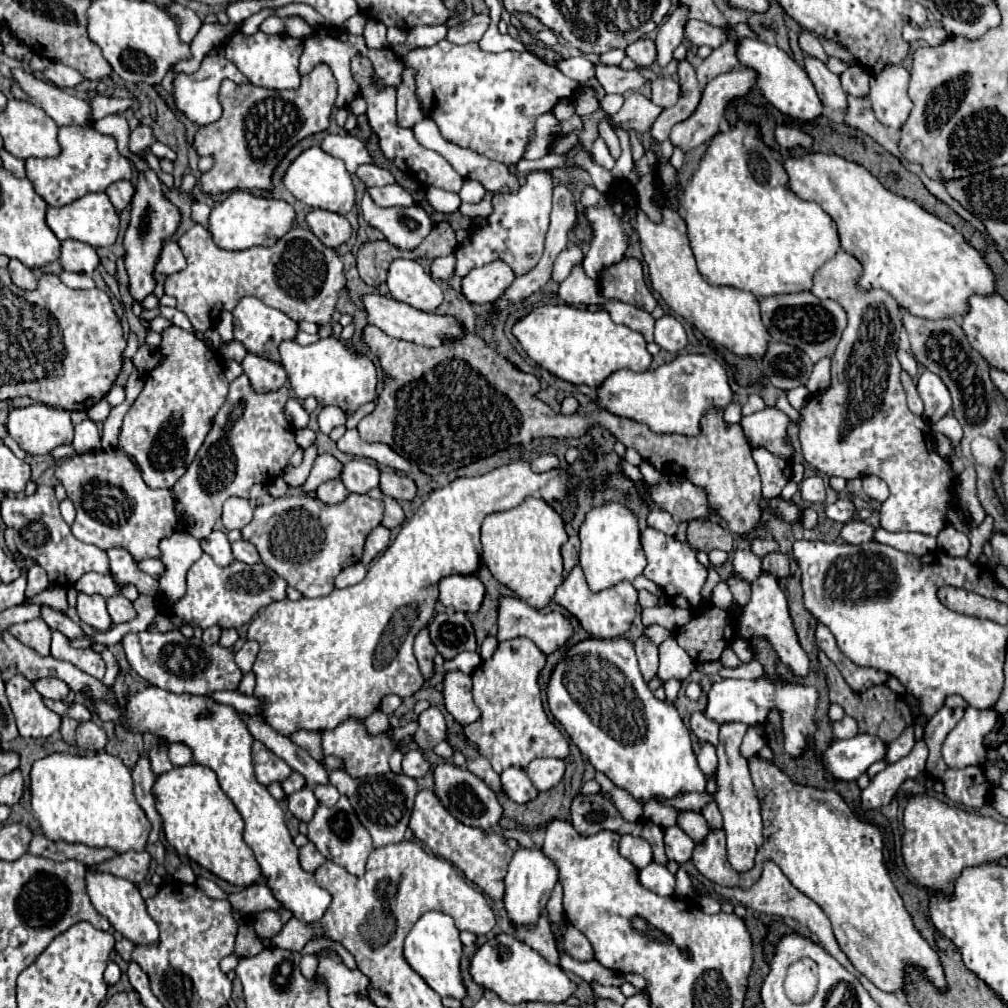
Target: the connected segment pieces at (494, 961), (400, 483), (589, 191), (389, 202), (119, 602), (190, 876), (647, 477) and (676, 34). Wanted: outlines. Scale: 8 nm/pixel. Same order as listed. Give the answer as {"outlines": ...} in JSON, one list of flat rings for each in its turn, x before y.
{"outlines":[[[506,933,496,935,474,953,470,961,470,973,478,985,498,993,498,997,502,997,506,1003,526,1003,526,1001,564,1003,576,991,576,985,558,965,548,963,532,947,518,941,514,935]],[[382,473,380,489,396,501,412,501,416,497,416,483,400,473]],[[590,185,590,187,586,187,586,189,584,189,584,193,582,193,582,199,580,199,580,201,582,201,582,205,584,205,584,207,590,207,590,205,596,205,600,197,602,197,602,193,600,193,596,187,592,187,592,185]],[[386,185,382,189,368,189,370,197,380,207,412,207,414,199,400,185]],[[118,593,118,595,114,595,114,597,108,599,108,613,110,613,114,625,132,621,136,617,136,611,134,611,132,603,122,593]],[[182,863,177,871,173,874,173,877,182,883,194,885,196,882,196,876,191,870,192,869,188,863]],[[646,461,640,465,640,473,644,475,644,481,650,483,652,487,656,487,656,485,662,481,662,475,660,475,650,463,646,463]],[[678,5,670,17,666,19,666,23,660,25,658,29,658,37,656,37,656,49,658,49,658,57,656,63,660,67,666,67,672,61,672,53,674,49,682,43,682,25,686,25,686,9,682,9,682,5]]]}

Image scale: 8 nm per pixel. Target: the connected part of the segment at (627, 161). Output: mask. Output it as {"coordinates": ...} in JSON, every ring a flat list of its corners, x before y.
{"coordinates":[[616,129,618,137,620,137,620,145,622,145,622,155,618,157,614,169,612,169,612,175,616,179,626,179,626,175,632,171,634,167,634,159,632,159,632,149,630,149,630,139,628,139,628,133,622,131,622,129]]}

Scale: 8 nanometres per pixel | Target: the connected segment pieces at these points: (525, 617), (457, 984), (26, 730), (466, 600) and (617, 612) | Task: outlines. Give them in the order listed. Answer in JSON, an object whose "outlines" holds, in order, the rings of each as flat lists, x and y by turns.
{"outlines":[[[518,597,500,599,498,633,496,633,498,641,506,641,506,639,514,639,514,637,528,637,548,655,548,653,554,653,560,645,564,645,572,635,574,635,574,627,568,621,568,617,564,617,562,613,558,613,558,611,540,613,534,607,530,607,526,601,518,599]],[[428,911,424,913,412,931,406,937,404,943,404,957,410,963,410,967,440,995,440,997,454,997,454,999,464,999,466,997,466,987,462,983,460,975,460,957,462,957,462,941,460,941,460,931,454,925,454,919,450,915,438,913,438,911]],[[14,675,6,683,6,697,10,701,10,709,14,713,20,737,46,739,60,729,62,715,50,711,42,703,40,693,30,681,26,681,26,677]],[[450,575,440,581,440,603,462,613,476,613,486,589,476,575]],[[576,565,570,571,570,575,562,581,562,585,556,589,552,601,562,605,564,609,568,609,568,613,572,613,590,635,602,637,602,639,612,639,612,637,618,637,618,635,622,635,630,629,630,625,634,621,634,615,636,615,638,595,636,595,636,589,628,581,620,581,618,585,614,585,610,589,592,593,588,589,582,567]]]}

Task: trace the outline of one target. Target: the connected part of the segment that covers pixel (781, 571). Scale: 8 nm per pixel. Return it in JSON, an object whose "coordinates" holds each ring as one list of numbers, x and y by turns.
{"coordinates":[[774,551,774,553,768,553,764,557,764,571,774,575,774,577,788,577,790,575,790,559,780,553,780,551]]}

